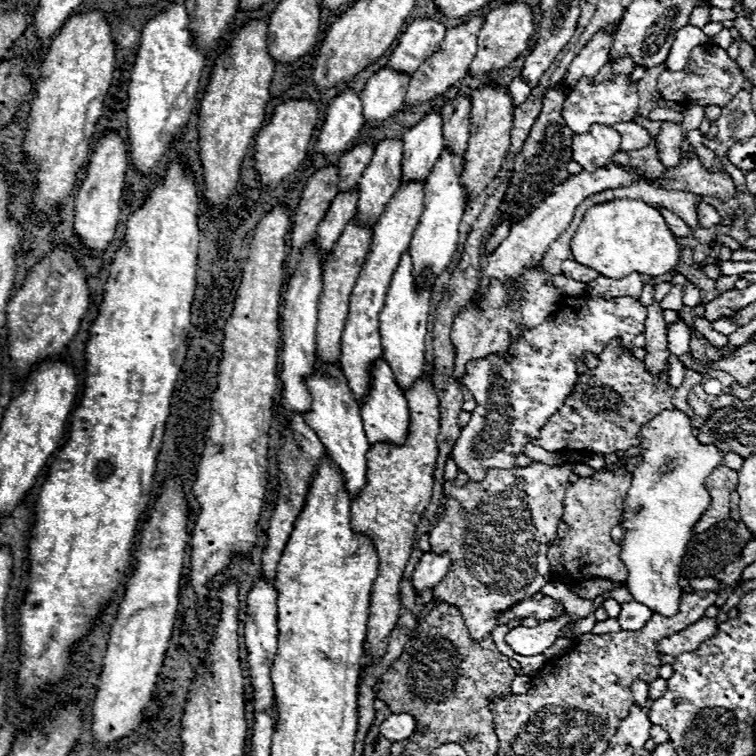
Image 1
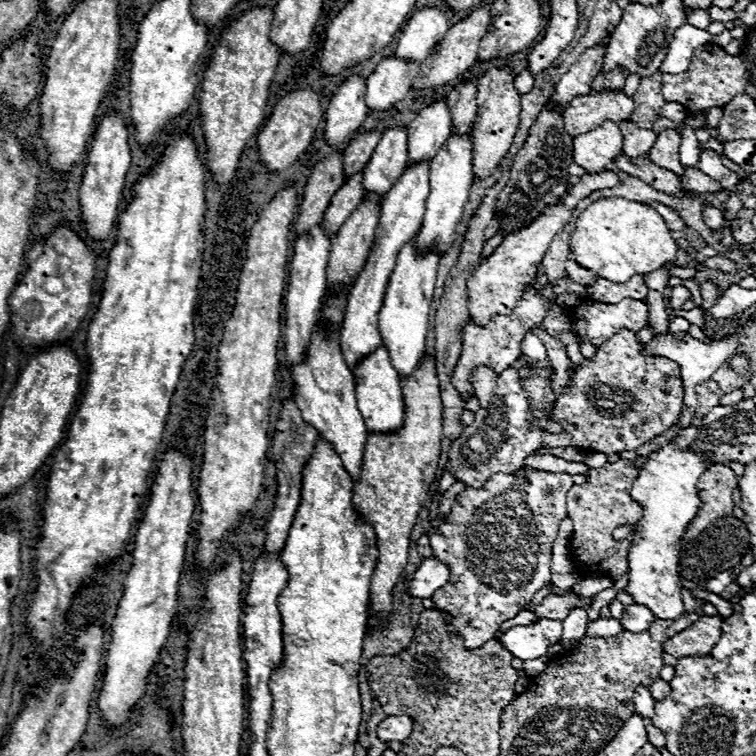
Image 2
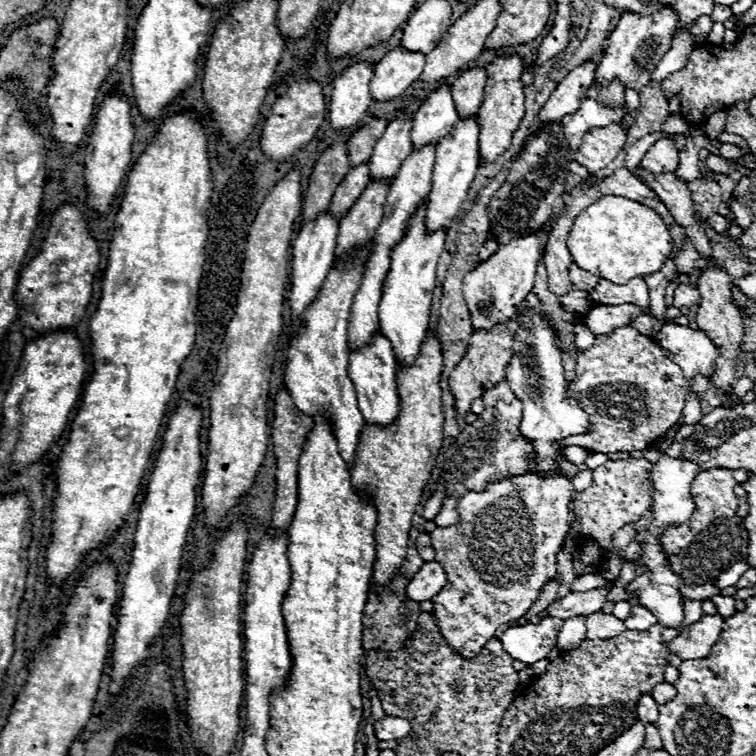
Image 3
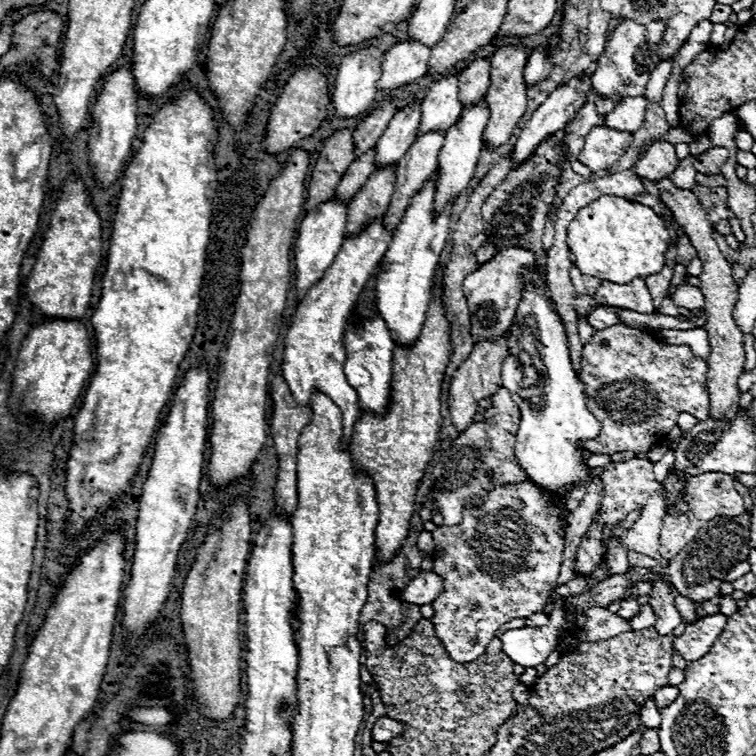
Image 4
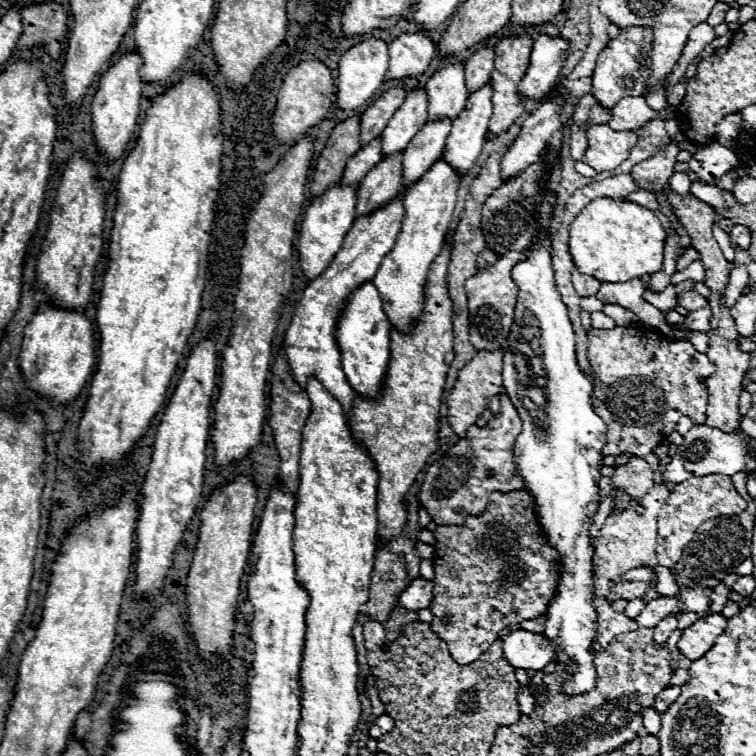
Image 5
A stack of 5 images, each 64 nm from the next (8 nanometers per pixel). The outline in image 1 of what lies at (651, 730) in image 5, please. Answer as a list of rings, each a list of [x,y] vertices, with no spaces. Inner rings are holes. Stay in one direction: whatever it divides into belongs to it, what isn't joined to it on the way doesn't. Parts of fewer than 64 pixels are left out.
[[[634,680],[632,682],[632,694],[634,694],[634,702],[644,706],[648,700],[648,684],[644,680]]]

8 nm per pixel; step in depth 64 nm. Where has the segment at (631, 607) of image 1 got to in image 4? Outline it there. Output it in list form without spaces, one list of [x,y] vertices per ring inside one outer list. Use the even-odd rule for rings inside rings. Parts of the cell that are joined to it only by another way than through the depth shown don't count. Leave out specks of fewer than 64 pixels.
[[[642,604],[638,608],[638,614],[634,618],[628,620],[628,624],[632,624],[632,630],[644,630],[644,628],[650,628],[656,624],[656,614],[654,610],[648,606],[648,604]]]

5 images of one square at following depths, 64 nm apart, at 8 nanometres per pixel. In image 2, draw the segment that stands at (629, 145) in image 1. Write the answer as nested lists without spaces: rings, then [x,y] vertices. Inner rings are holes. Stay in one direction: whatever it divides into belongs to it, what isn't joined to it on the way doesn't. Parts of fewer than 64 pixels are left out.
[[[622,120],[618,122],[620,130],[624,132],[624,148],[622,152],[630,158],[636,158],[644,152],[648,152],[656,140],[656,134],[652,130],[642,130],[636,124],[632,124],[630,120]]]

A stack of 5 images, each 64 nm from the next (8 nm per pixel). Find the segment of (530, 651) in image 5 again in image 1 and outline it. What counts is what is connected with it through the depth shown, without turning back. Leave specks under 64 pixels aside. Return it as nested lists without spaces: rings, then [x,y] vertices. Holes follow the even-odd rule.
[[[558,618],[556,622],[540,622],[538,626],[516,626],[506,634],[506,644],[522,656],[534,656],[542,654],[546,648],[550,648],[556,640],[556,634],[566,626],[568,622]]]

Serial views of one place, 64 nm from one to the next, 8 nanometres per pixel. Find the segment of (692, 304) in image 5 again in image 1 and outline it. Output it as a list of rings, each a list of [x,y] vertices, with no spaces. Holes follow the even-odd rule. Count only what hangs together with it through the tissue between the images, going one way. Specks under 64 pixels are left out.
[[[672,286],[666,298],[660,302],[660,308],[664,310],[680,310],[682,308],[682,286]]]

